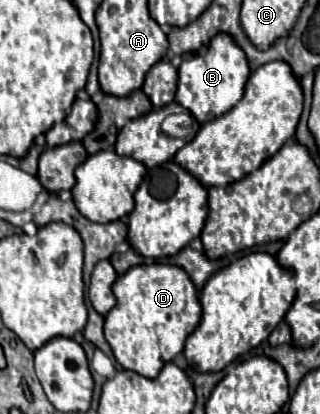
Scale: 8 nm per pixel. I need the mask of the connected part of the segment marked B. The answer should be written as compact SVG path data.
M217 35L211 41L209 51L205 55L195 55L179 65L179 83L175 101L185 109L189 109L199 123L207 123L211 119L221 117L231 107L235 107L235 103L239 103L249 73L251 71L247 67L245 53L235 45L235 41L229 35Z

